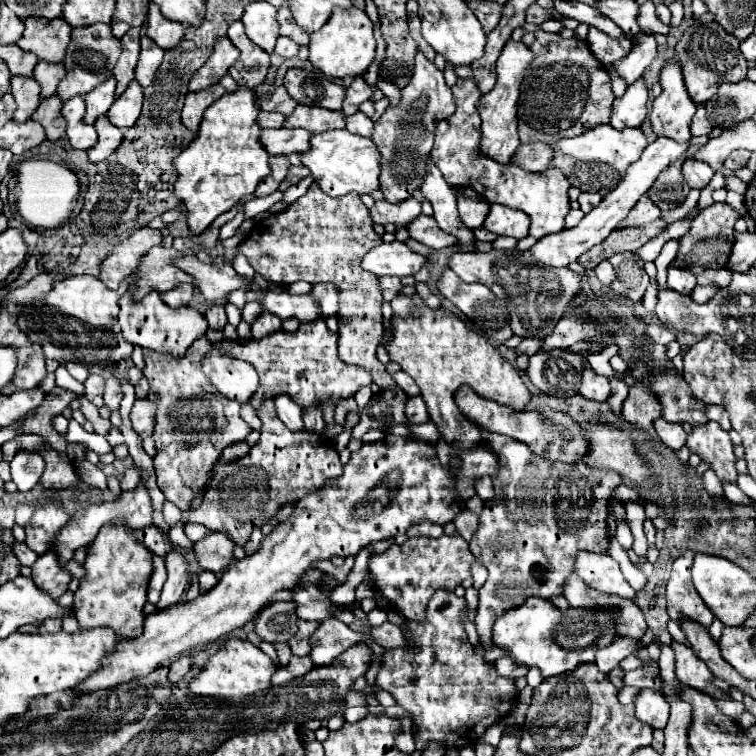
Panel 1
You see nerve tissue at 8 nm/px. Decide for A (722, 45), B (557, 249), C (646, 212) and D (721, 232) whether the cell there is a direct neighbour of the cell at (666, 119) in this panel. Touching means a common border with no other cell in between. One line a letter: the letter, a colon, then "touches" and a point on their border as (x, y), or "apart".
A: touches (684, 81)
B: touches (672, 139)
C: apart
D: apart

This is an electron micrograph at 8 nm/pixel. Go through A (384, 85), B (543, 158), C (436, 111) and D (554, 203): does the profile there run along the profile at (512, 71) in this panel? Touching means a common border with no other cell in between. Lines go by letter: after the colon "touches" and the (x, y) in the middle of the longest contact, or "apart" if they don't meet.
A: apart
B: touches (514, 152)
C: apart
D: touches (481, 137)

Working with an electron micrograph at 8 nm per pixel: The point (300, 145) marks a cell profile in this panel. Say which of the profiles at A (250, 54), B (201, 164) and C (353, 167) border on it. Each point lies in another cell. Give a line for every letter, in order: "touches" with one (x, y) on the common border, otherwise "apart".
A: apart
B: touches (262, 143)
C: touches (309, 145)

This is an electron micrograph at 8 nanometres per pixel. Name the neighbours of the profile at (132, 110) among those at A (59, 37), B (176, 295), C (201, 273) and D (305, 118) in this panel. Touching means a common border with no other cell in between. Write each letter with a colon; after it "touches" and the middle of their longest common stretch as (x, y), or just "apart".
A: apart
B: apart
C: apart
D: apart

